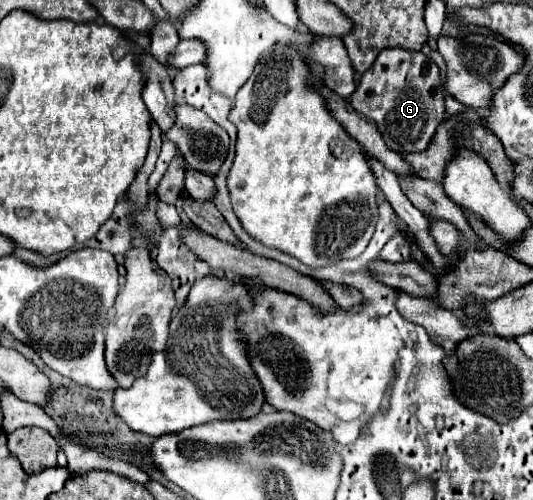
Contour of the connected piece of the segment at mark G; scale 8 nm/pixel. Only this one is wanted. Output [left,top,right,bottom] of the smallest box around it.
[350,49,446,151]

